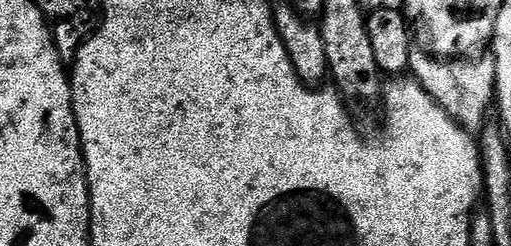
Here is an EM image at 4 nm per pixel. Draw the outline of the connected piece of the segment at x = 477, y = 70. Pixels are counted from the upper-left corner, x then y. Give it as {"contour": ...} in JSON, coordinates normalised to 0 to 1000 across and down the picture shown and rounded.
{"contour":[[[806,203],[800,232],[800,305],[826,346],[832,378],[871,443],[879,480],[908,524],[943,520],[955,496],[953,447],[969,419],[969,244],[922,232],[912,248],[877,248],[857,236],[834,203]]]}

